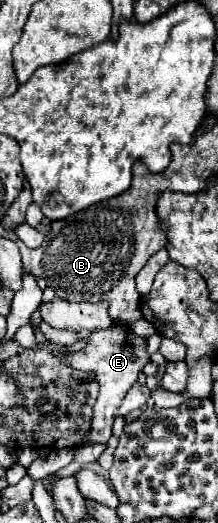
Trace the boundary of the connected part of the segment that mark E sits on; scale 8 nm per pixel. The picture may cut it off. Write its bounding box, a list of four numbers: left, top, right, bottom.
[65,328,149,444]

